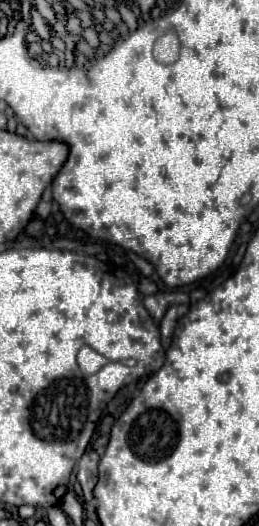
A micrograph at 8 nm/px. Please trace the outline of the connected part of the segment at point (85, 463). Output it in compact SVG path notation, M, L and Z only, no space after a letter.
M89 451L81 457L77 468L76 468L76 478L81 487L83 487L83 493L85 493L85 499L91 499L93 495L93 487L98 481L98 463L99 455L95 451Z

